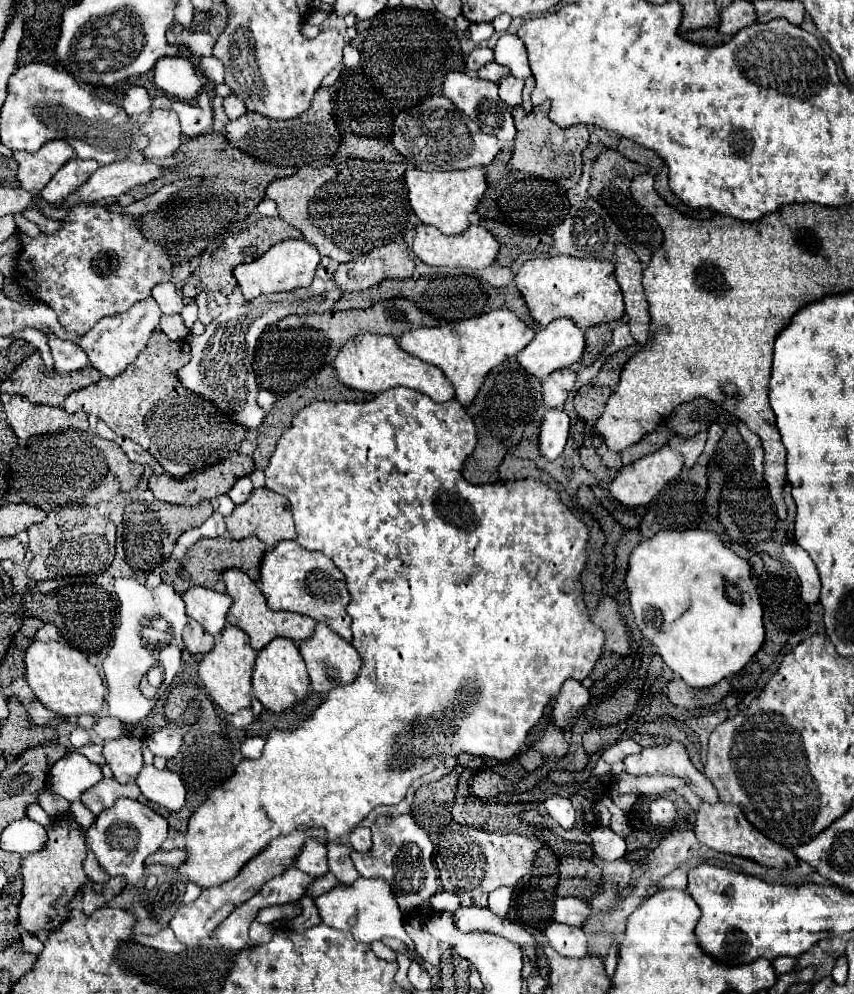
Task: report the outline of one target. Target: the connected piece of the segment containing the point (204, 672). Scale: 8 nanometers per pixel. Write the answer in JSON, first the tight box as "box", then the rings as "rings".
{"box":[199,625,257,713],"rings":[[[227,625],[221,633],[221,637],[217,639],[215,651],[207,653],[199,665],[199,675],[203,679],[205,689],[209,691],[209,695],[213,697],[213,701],[225,711],[225,713],[237,713],[239,709],[251,707],[251,675],[253,675],[253,665],[257,659],[257,651],[251,647],[249,643],[249,635],[243,633],[239,627],[235,625]]]}

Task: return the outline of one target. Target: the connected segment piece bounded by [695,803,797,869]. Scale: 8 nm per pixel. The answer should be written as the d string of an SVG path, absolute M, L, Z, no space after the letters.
M701 803L701 809L697 811L697 821L695 821L695 835L703 845L707 845L713 851L745 857L745 859L751 859L751 861L755 861L763 867L775 867L775 869L797 867L795 855L787 847L777 845L775 841L767 839L761 831L757 831L745 819L743 811L739 811L739 807L735 807L735 805L727 805L727 803L707 805L707 803Z

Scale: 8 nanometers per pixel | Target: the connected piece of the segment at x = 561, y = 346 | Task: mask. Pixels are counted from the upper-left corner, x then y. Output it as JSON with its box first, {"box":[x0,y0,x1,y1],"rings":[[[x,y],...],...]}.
{"box":[517,319,585,379],"rings":[[[555,319],[547,327],[543,327],[541,331],[537,331],[535,339],[517,355],[517,361],[523,369],[527,369],[537,379],[545,379],[547,375],[551,375],[557,369],[579,363],[583,349],[585,349],[583,331],[571,319]]]}

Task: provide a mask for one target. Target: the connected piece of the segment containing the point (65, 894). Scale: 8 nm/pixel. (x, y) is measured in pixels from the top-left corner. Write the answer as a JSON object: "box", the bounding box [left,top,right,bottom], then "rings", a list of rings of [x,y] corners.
{"box":[19,813,87,935],"rings":[[[71,813],[55,817],[57,825],[47,829],[49,843],[43,851],[31,853],[23,859],[23,899],[19,903],[19,927],[29,935],[47,935],[57,931],[69,919],[69,903],[87,881],[83,859],[87,857],[85,831],[73,821]]]}

